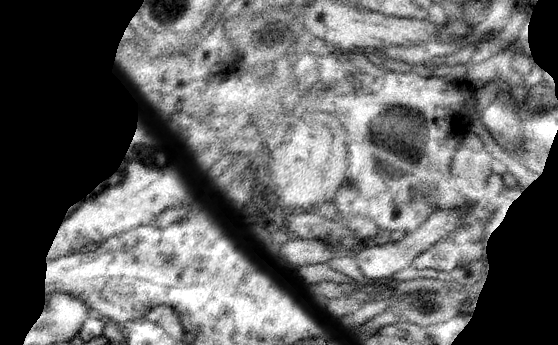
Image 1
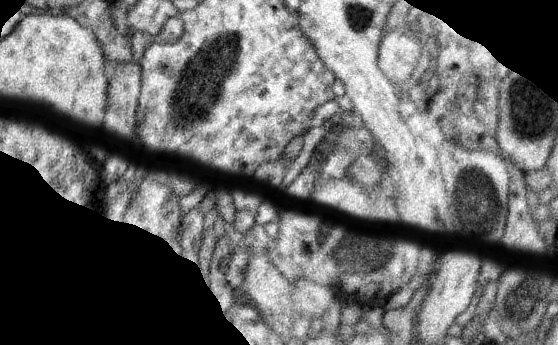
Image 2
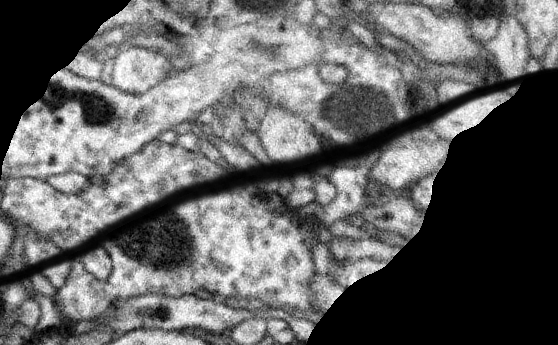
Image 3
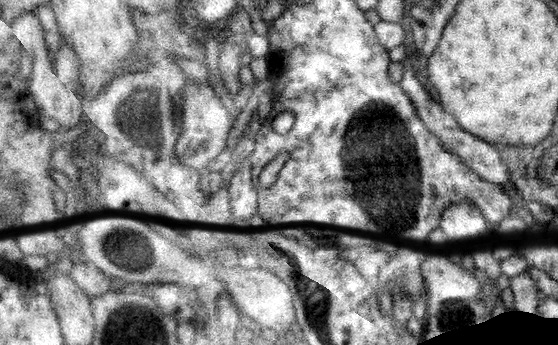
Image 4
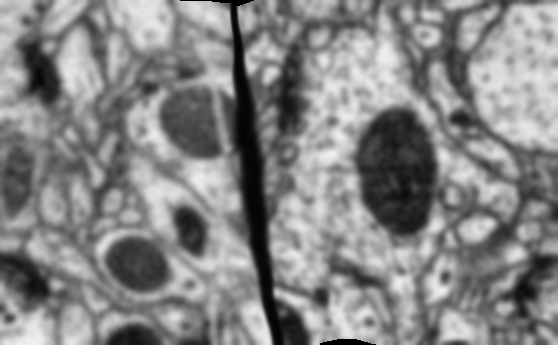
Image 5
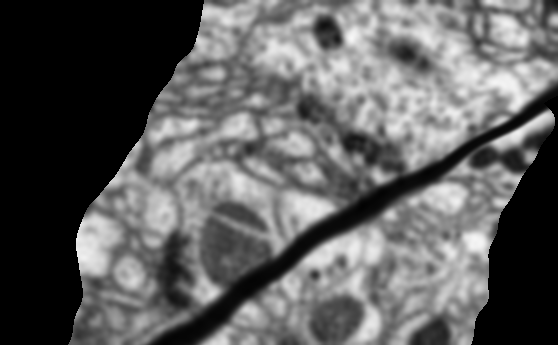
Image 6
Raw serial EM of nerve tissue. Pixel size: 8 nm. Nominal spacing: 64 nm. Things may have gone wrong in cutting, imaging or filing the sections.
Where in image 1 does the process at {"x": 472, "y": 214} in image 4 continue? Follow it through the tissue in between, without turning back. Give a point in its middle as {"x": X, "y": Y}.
{"x": 144, "y": 342}

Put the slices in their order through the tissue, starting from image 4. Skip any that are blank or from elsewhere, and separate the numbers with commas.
4, 5, 3, 2, 6, 1

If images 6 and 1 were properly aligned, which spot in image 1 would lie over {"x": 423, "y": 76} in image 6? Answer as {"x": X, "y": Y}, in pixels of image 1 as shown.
{"x": 238, "y": 272}

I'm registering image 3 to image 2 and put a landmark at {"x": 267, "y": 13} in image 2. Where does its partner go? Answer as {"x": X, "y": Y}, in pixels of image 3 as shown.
{"x": 93, "y": 208}

